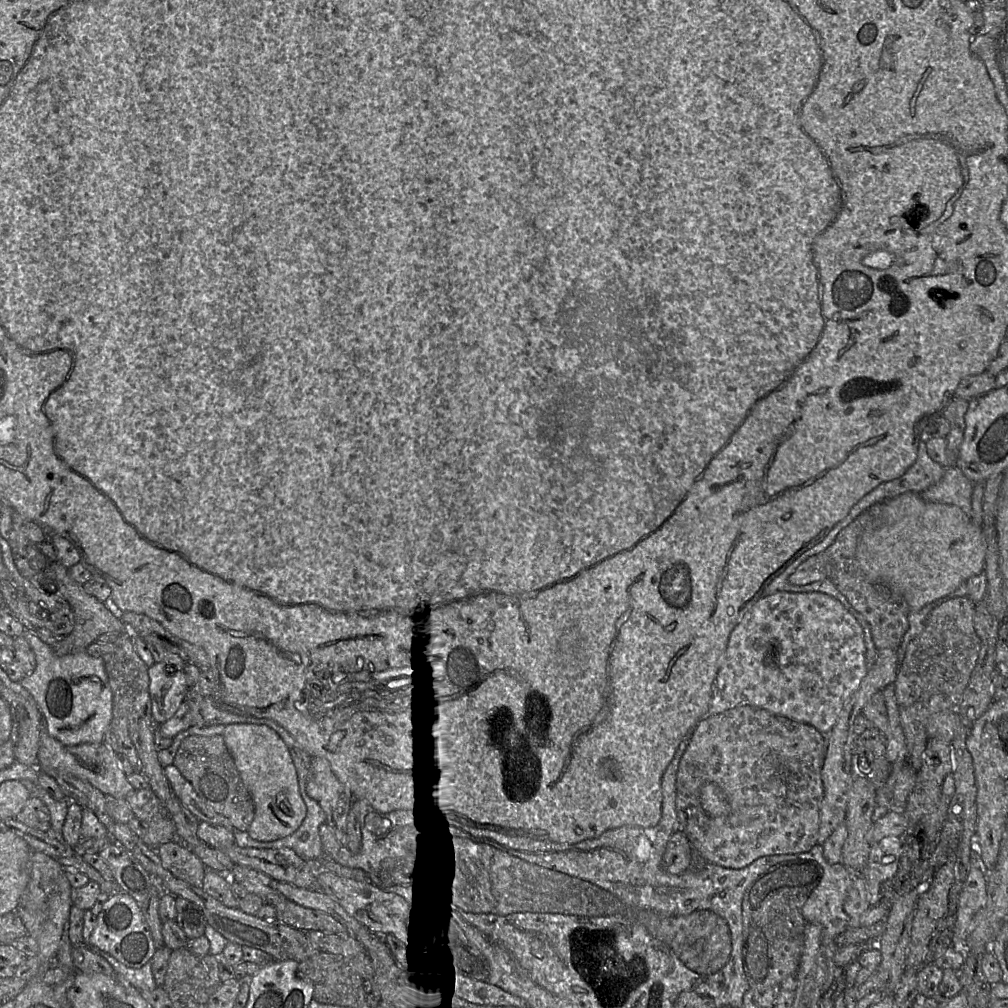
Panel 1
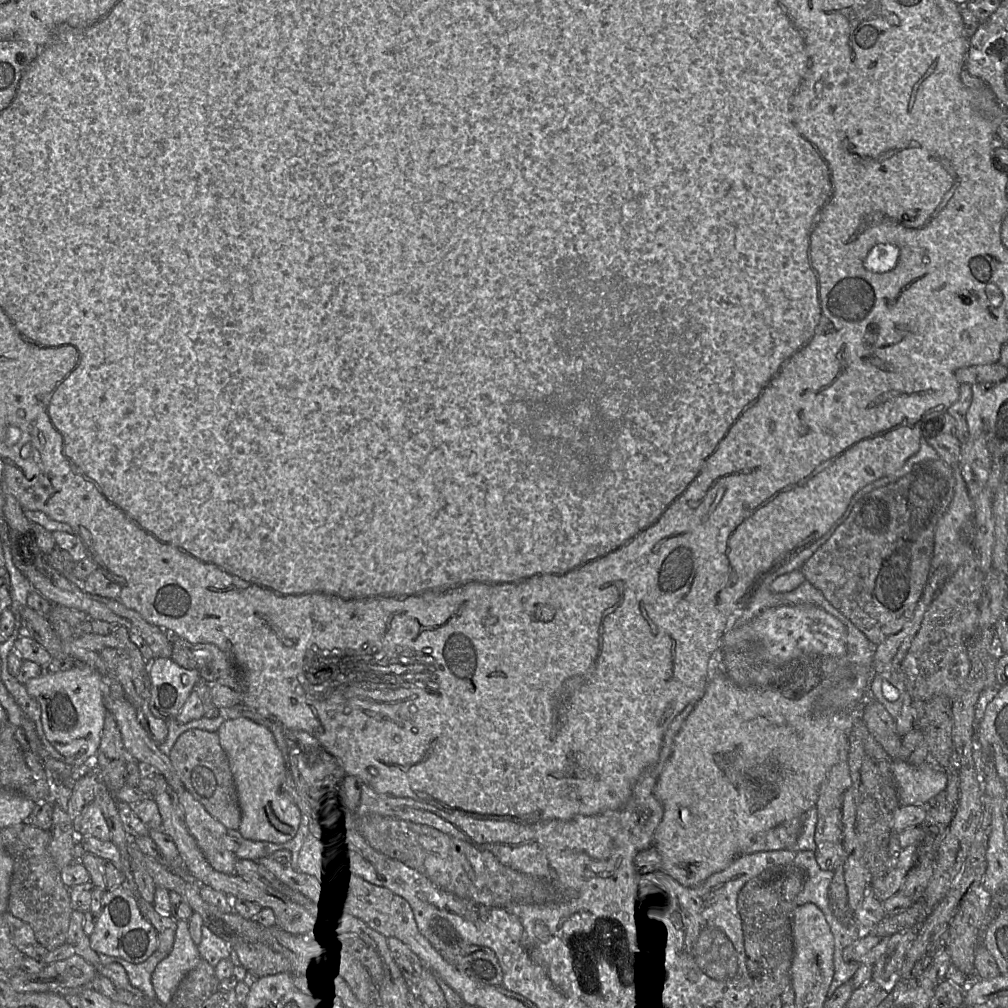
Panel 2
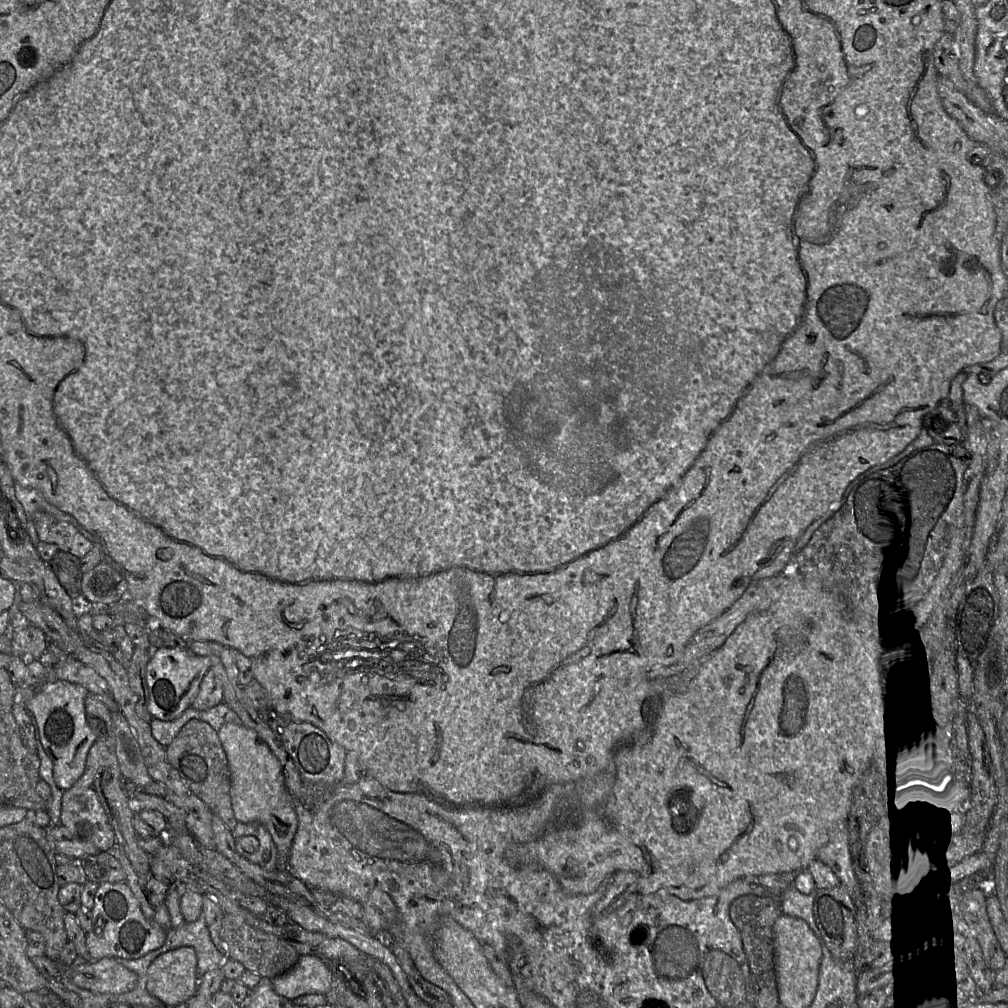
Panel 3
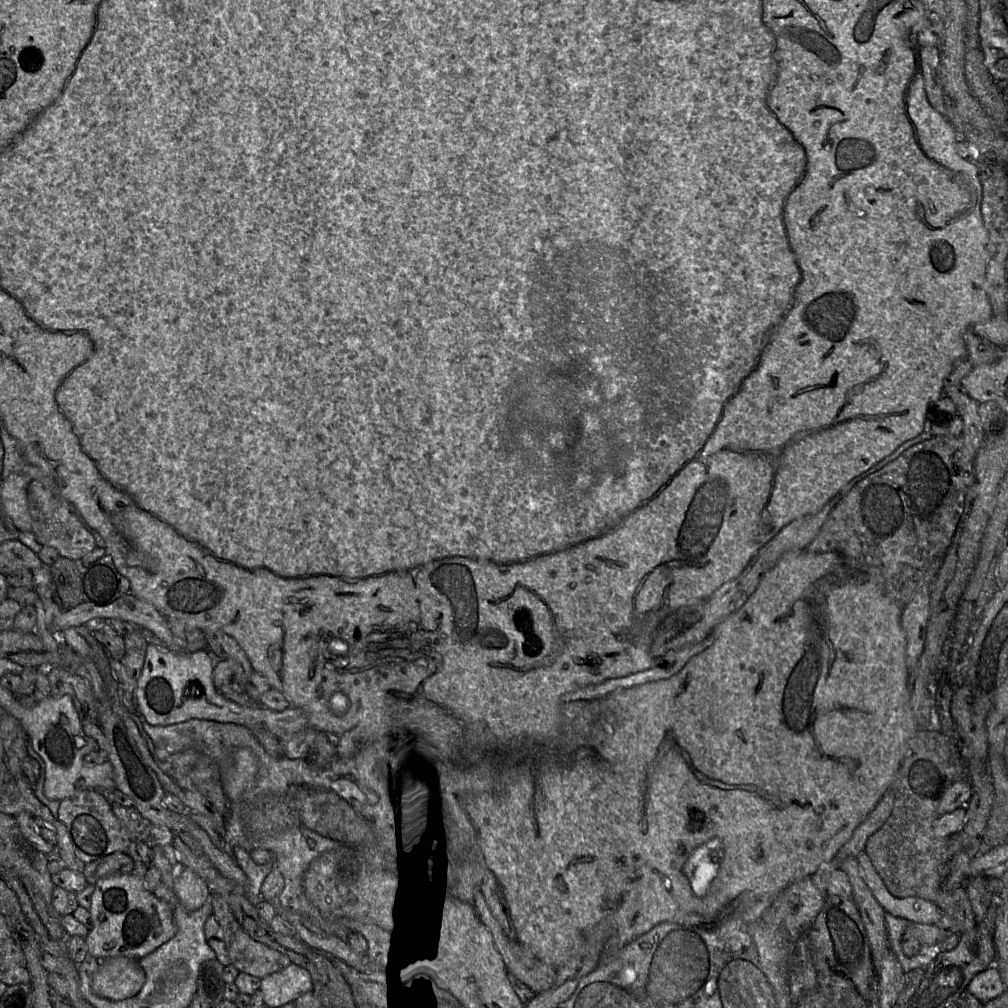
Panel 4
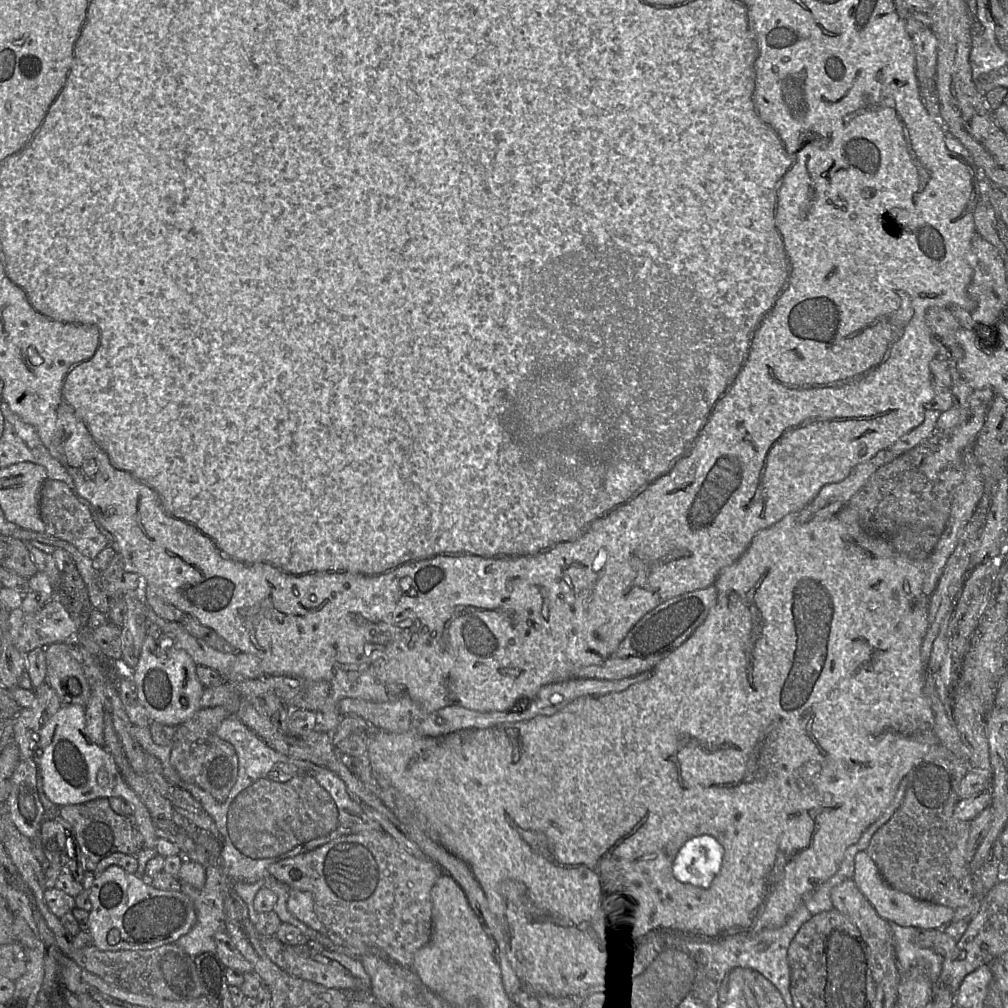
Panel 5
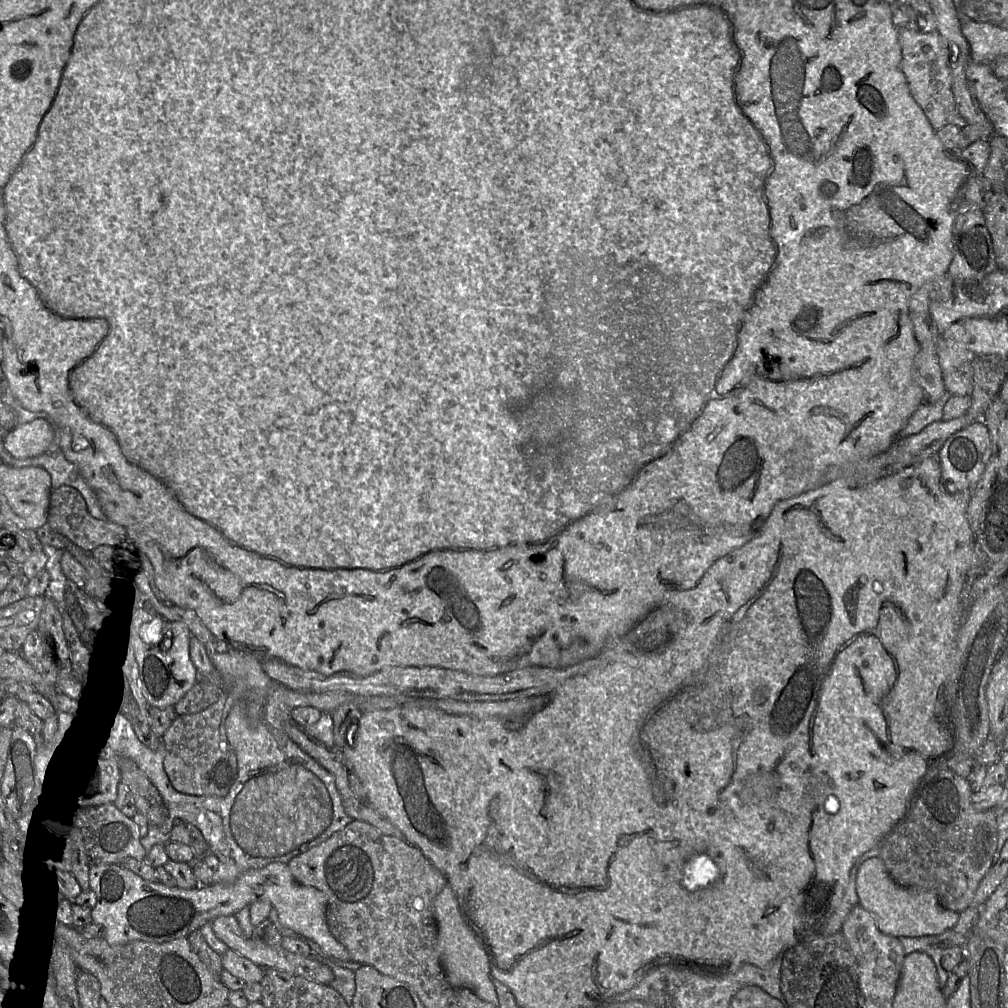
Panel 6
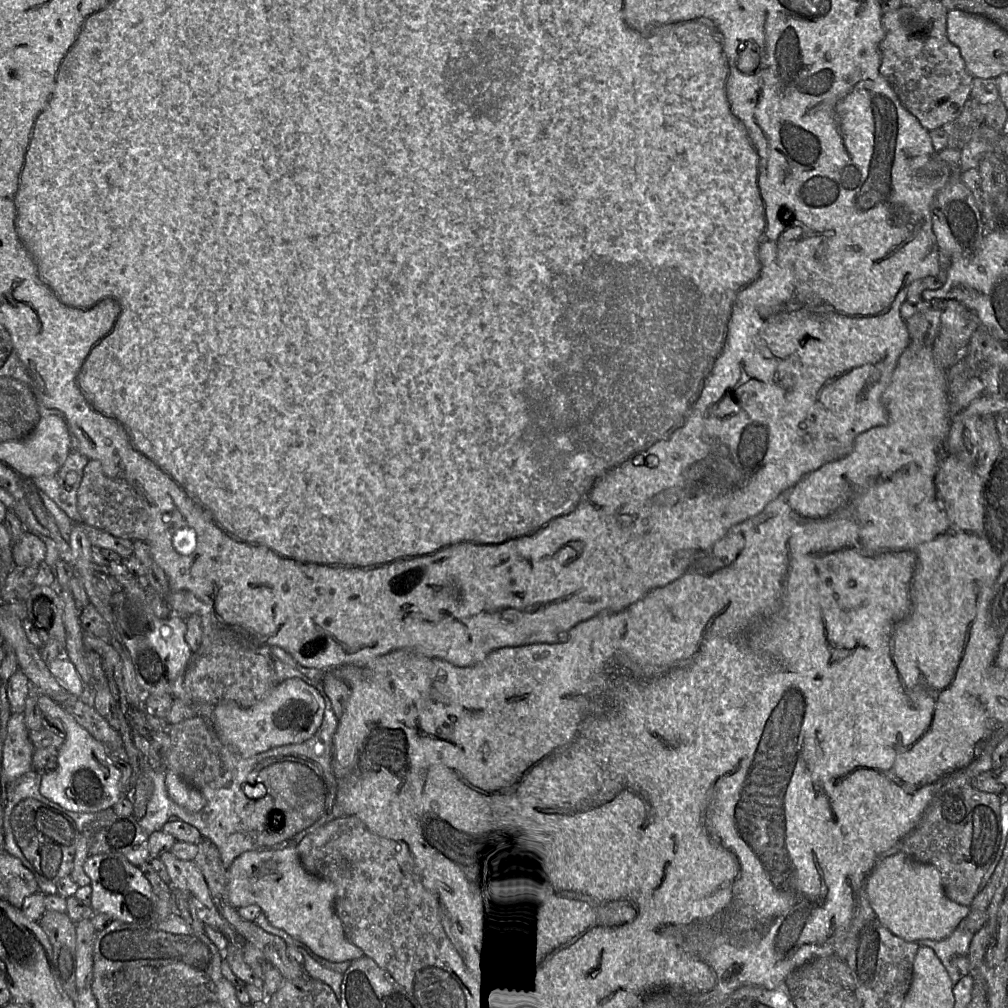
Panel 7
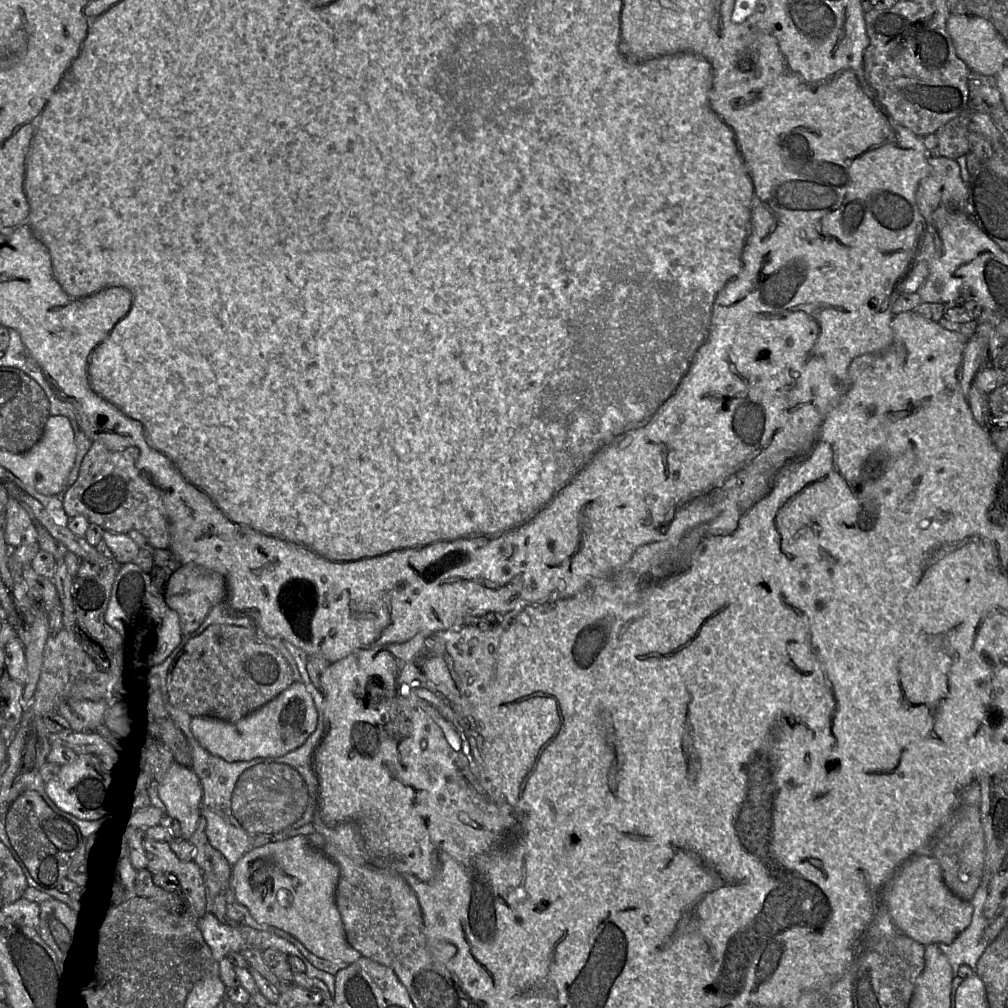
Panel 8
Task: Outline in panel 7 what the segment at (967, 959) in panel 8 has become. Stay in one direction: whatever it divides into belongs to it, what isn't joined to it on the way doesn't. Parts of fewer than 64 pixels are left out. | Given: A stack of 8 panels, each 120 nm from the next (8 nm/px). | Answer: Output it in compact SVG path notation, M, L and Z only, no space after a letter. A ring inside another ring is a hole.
M959 925L947 938L941 940L923 939L916 943L919 946L928 946L933 949L945 966L953 985L955 985L959 981L961 974L951 963L951 960L957 955L968 956L969 946L973 937L974 933Z

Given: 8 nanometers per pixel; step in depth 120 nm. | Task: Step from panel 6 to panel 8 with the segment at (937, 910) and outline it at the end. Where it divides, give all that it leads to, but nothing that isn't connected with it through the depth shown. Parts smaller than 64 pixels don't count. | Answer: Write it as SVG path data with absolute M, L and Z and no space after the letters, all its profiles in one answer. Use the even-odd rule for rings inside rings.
M919 853L905 861L884 885L881 900L901 934L923 944L950 944L972 920L970 901L956 896L945 884L942 869L931 854Z

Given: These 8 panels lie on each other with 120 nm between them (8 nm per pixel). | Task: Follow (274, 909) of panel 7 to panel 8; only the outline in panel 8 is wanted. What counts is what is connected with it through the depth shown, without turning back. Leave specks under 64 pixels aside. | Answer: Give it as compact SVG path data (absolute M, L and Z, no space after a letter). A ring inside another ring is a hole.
M297 836L247 852L231 867L230 883L237 902L245 906L259 924L287 932L320 958L351 964L362 955L346 938L343 921L336 904L339 879L339 865L324 851L314 848L306 836Z

